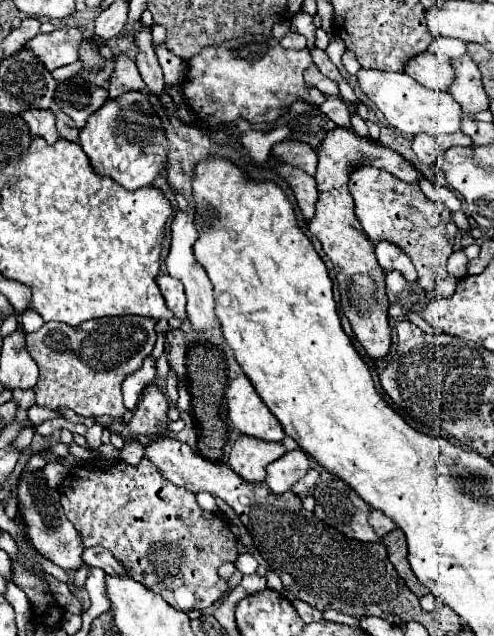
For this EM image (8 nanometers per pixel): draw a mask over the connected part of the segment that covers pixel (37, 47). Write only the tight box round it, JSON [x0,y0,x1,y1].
[25,27,85,71]

